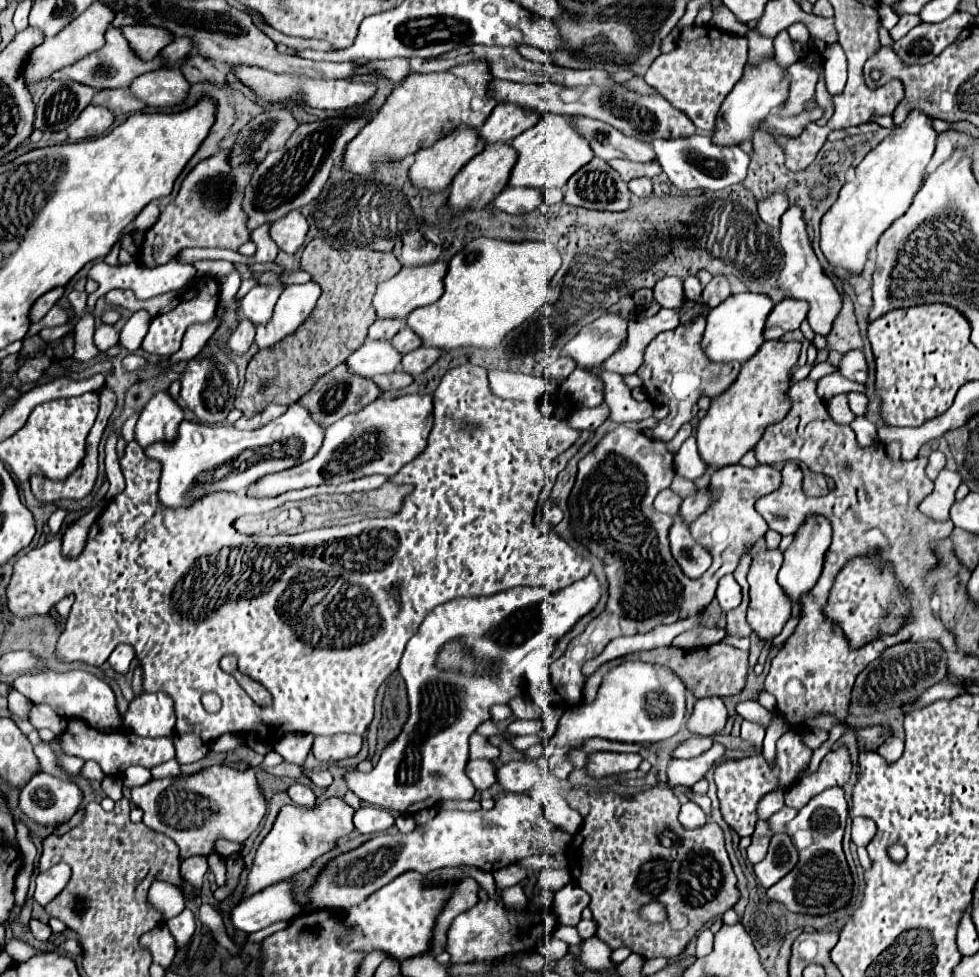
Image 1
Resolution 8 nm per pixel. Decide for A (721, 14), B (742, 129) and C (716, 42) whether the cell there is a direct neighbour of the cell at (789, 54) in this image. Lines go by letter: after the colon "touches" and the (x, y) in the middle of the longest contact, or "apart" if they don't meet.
A: apart
B: touches (777, 63)
C: apart

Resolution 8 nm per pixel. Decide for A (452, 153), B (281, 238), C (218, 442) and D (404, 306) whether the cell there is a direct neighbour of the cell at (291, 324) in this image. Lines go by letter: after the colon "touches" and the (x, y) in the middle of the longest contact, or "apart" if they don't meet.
A: apart
B: apart
C: apart
D: apart

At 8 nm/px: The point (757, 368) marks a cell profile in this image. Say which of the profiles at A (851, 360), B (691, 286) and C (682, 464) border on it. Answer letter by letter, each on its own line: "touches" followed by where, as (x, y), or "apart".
A: apart
B: apart
C: touches (699, 453)

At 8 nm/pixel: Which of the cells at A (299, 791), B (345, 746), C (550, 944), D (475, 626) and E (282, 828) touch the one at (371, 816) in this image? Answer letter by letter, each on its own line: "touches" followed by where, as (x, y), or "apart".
A: apart
B: apart
C: apart
D: touches (380, 807)
E: touches (352, 819)

